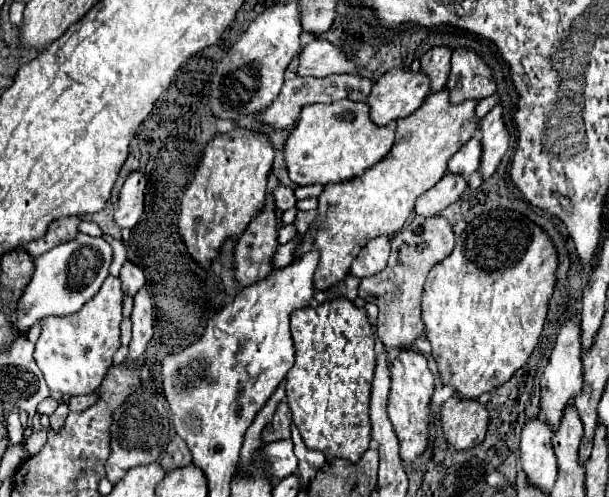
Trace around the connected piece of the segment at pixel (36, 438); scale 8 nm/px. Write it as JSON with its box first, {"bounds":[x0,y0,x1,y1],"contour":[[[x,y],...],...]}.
{"bounds":[26,416,48,456],"contour":[[[40,416],[40,430],[34,432],[28,438],[28,444],[26,444],[30,456],[34,456],[34,454],[38,454],[42,450],[42,446],[46,444],[46,436],[48,436],[48,416]]]}

